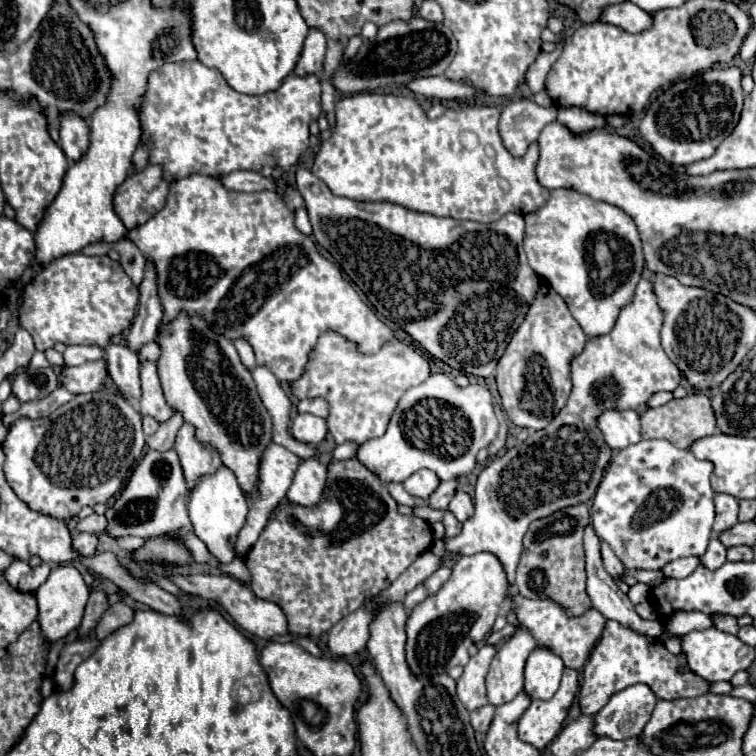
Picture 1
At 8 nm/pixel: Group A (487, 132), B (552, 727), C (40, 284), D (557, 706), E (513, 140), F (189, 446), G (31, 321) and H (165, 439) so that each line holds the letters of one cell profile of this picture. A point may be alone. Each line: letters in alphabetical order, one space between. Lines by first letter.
A
B D
C G
E
F
H

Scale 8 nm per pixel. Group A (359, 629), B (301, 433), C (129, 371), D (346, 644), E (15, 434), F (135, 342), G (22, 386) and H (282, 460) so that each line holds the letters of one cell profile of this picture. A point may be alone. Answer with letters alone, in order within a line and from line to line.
A D
B
C
E
F
G
H

